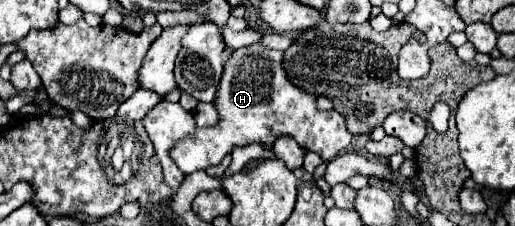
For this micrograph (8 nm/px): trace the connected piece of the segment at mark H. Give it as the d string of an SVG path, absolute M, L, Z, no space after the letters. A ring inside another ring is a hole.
M251 44L251 46L239 48L223 64L223 76L221 76L221 84L219 84L219 90L217 90L217 98L215 98L215 108L217 108L217 114L219 114L219 122L211 128L195 128L195 132L191 136L179 140L171 148L169 156L179 166L179 170L185 176L189 176L195 170L205 170L209 166L219 164L237 146L247 146L247 144L253 144L253 142L263 144L263 146L271 146L277 138L291 136L291 138L295 138L295 142L301 148L319 154L323 158L323 162L331 162L333 158L339 156L339 152L343 152L349 146L351 132L347 130L345 120L339 112L319 110L315 100L317 100L315 94L305 92L305 90L301 90L301 88L297 88L295 84L289 82L289 78L285 74L285 68L283 68L283 52L273 50L265 44Z

